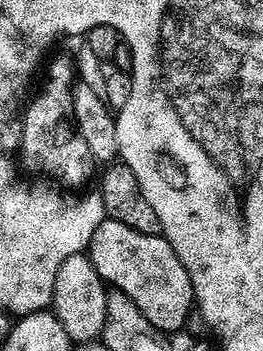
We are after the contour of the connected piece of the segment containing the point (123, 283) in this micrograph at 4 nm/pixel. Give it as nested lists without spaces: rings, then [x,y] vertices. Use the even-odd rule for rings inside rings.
[[[122,226],[116,230],[118,239],[114,247],[92,252],[93,266],[97,268],[98,275],[110,288],[131,297],[139,313],[147,317],[158,332],[179,330],[188,321],[189,311],[191,315],[195,307],[193,286],[179,257],[175,257],[175,251],[160,233],[148,235]]]

